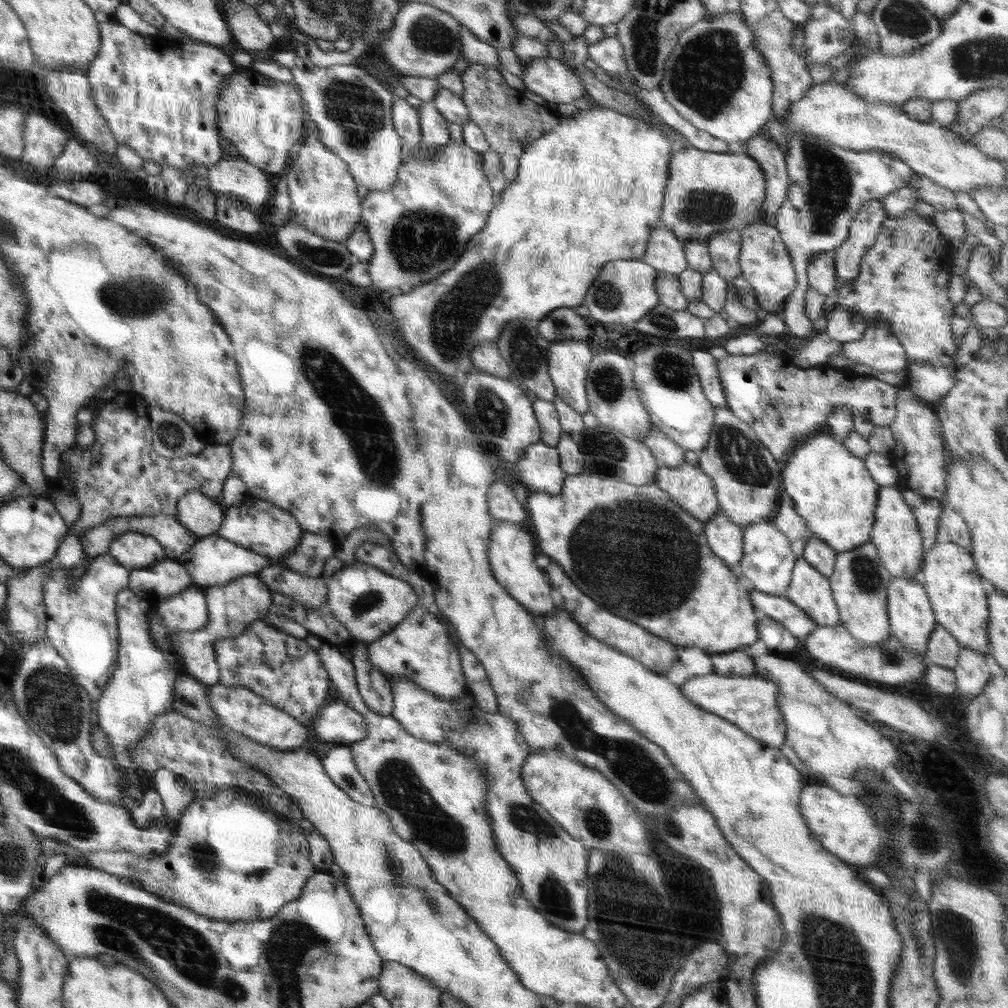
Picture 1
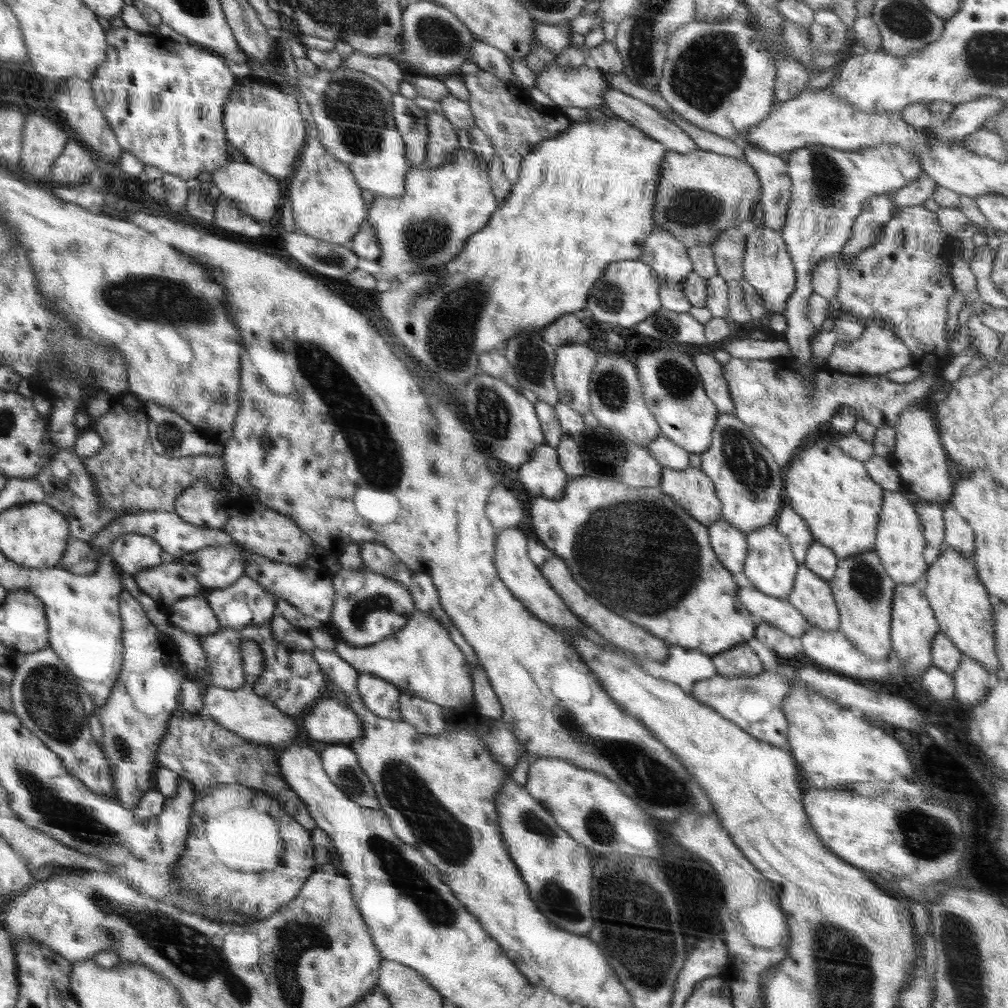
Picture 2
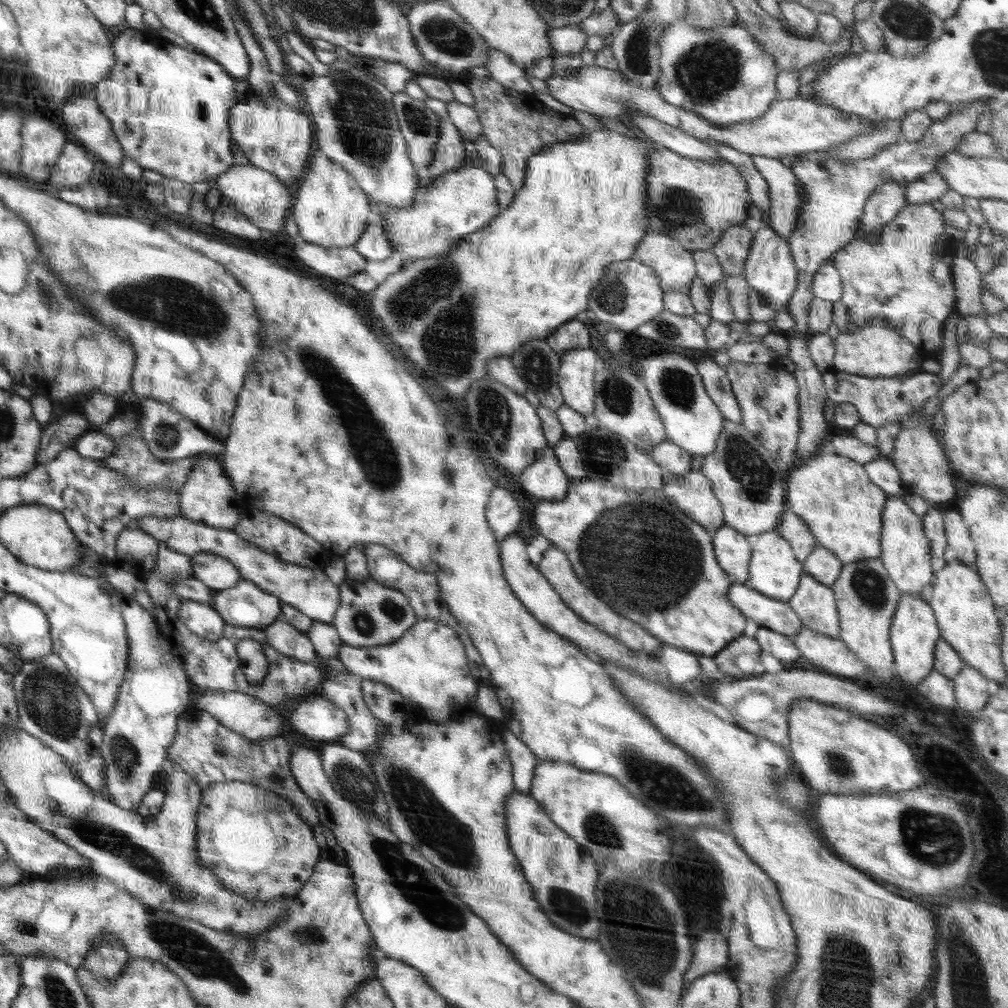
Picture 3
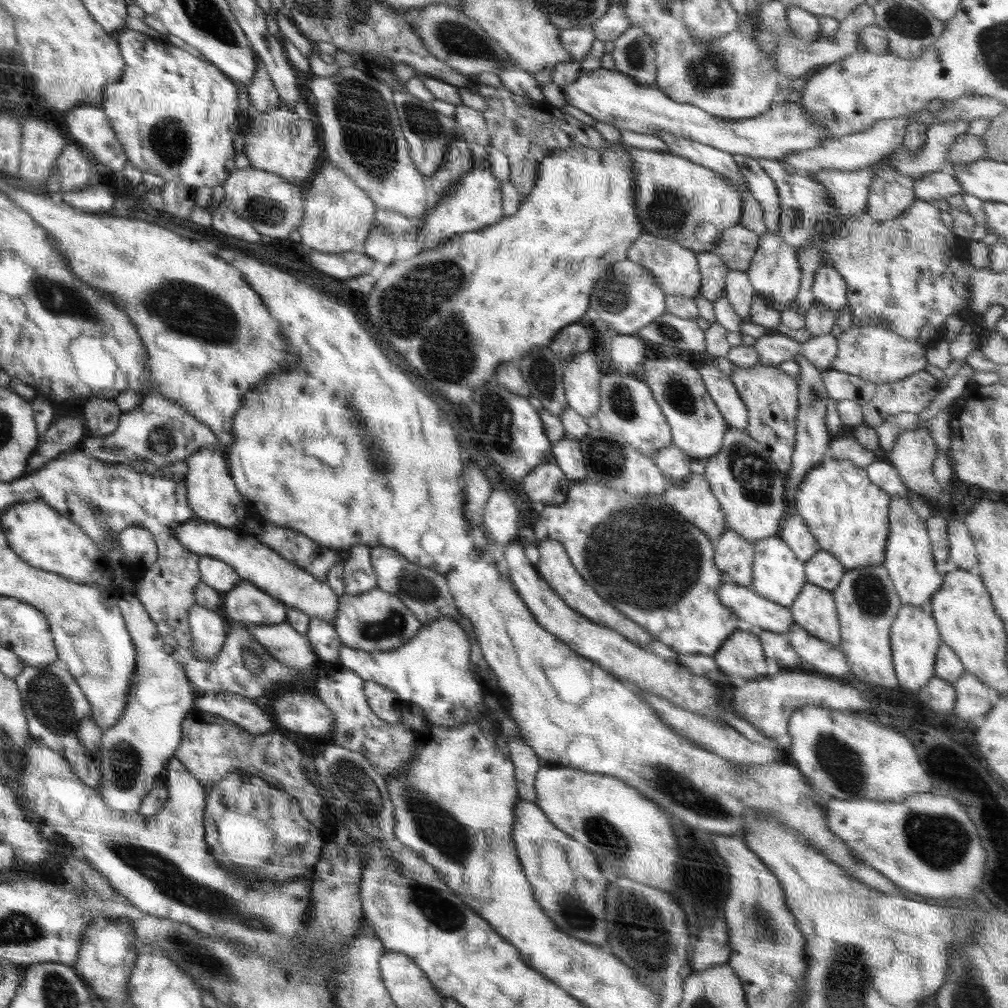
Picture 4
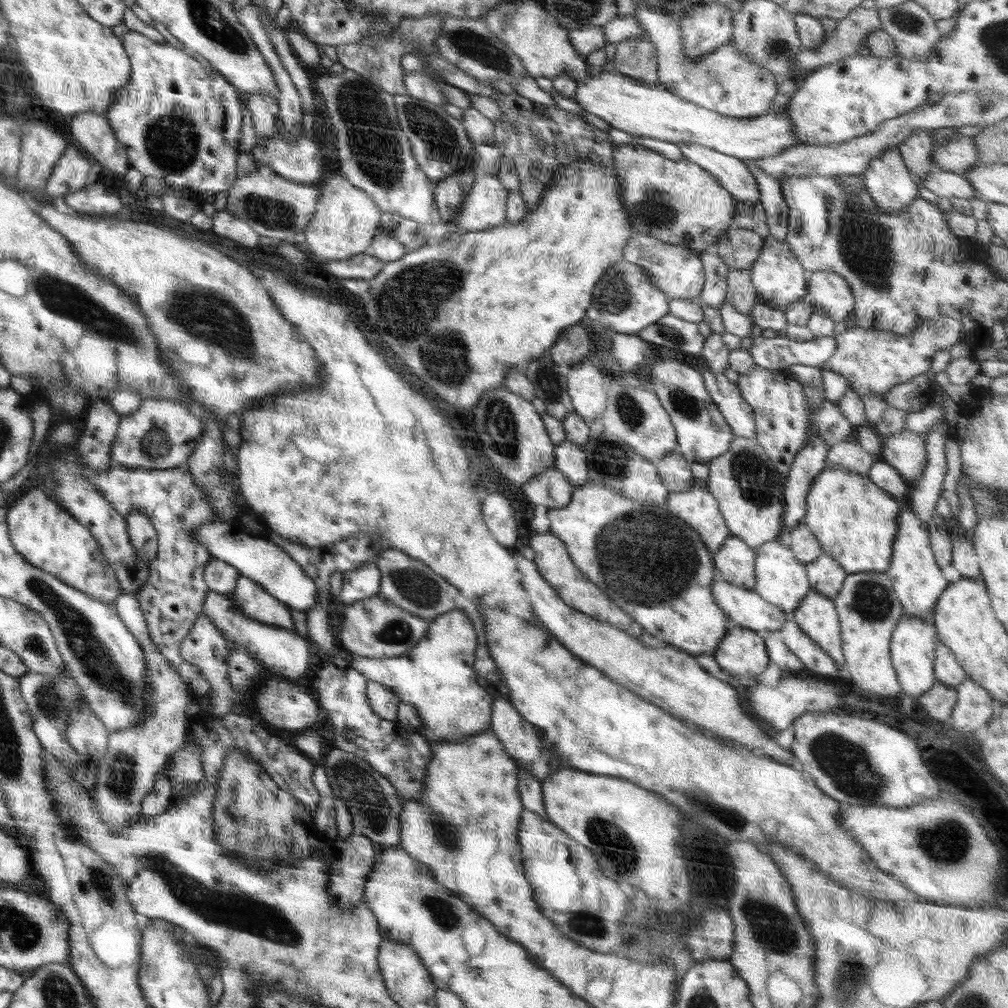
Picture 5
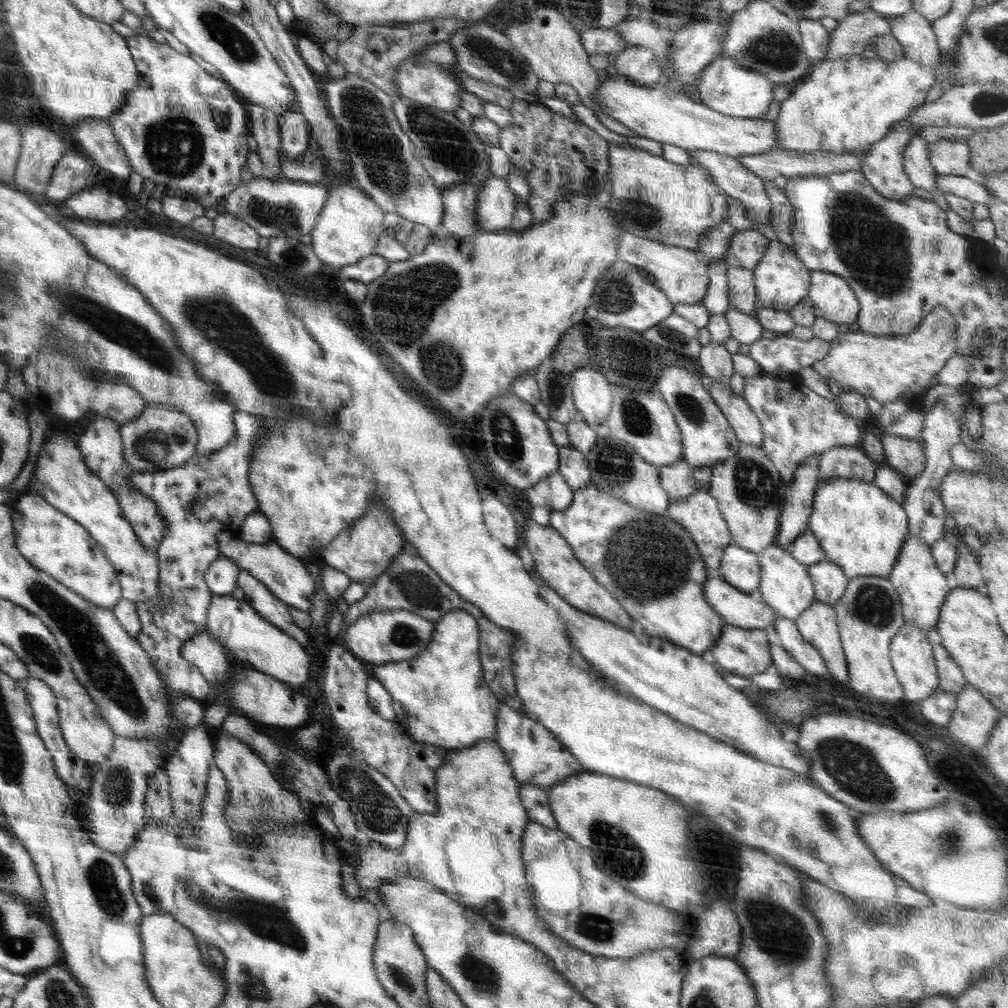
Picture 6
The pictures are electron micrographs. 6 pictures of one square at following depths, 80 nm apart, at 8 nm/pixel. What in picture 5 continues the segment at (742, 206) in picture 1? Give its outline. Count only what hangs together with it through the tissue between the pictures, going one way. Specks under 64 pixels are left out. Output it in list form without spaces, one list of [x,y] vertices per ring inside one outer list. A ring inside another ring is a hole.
[[[612,142],[614,171],[619,180],[619,193],[622,197],[624,212],[628,215],[634,233],[648,233],[654,238],[673,245],[684,245],[696,253],[714,250],[717,242],[726,235],[733,219],[737,201],[715,179],[715,176],[685,157],[670,160],[663,155],[643,146],[616,144]]]

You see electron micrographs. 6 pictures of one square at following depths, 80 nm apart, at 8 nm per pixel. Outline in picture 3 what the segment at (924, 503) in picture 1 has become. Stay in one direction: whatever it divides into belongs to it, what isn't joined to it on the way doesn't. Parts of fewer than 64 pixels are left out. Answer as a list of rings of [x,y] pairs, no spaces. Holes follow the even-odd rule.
[[[932,505],[921,519],[931,547],[933,569],[940,570],[946,563],[943,556],[947,548],[943,513],[938,510],[936,505]]]

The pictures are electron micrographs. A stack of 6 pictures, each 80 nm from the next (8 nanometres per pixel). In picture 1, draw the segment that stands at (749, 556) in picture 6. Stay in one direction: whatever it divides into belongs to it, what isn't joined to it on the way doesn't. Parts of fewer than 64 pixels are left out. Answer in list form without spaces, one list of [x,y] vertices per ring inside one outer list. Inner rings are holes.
[[[720,510],[705,522],[705,537],[712,553],[730,568],[744,556],[743,528]]]

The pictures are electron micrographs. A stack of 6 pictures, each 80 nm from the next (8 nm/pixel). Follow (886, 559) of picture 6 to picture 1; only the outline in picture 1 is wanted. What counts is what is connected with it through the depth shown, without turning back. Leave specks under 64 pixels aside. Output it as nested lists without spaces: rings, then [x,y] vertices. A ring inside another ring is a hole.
[[[815,433],[803,440],[802,446],[782,465],[782,492],[794,501],[796,512],[806,521],[814,537],[823,540],[837,554],[854,550],[856,546],[862,546],[861,544],[871,540],[878,491],[881,487],[871,478],[863,458],[850,454],[833,436]]]

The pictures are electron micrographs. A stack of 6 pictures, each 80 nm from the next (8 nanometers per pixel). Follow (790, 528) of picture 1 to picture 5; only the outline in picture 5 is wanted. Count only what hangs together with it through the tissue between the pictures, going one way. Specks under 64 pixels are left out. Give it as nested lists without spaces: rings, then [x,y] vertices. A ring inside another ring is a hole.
[[[804,521],[798,522],[791,529],[782,531],[778,540],[786,548],[790,548],[794,556],[804,564],[816,560],[823,554],[819,540],[812,534]]]

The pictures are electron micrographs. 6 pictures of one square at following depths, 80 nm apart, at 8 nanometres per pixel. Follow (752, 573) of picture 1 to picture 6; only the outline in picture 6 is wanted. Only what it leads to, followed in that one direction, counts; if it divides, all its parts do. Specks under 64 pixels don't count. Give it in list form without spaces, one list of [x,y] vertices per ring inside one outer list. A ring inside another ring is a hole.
[[[775,544],[757,554],[760,565],[760,582],[757,597],[784,618],[793,621],[816,600],[808,566],[798,562],[786,550]]]

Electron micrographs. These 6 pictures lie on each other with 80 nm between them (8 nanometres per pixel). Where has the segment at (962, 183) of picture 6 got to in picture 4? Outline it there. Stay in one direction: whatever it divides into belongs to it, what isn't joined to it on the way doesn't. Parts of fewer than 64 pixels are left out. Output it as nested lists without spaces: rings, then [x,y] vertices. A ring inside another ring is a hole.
[[[947,168],[925,174],[921,179],[915,180],[914,196],[916,199],[936,203],[939,199],[963,195],[959,182],[954,178],[953,172]]]

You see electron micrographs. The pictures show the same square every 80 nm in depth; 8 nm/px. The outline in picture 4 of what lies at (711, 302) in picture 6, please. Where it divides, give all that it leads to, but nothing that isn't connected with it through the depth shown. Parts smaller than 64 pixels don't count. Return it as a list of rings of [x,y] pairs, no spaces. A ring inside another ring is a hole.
[[[713,251],[696,253],[697,263],[701,274],[700,294],[710,302],[714,302],[725,288],[725,278],[729,268]]]

